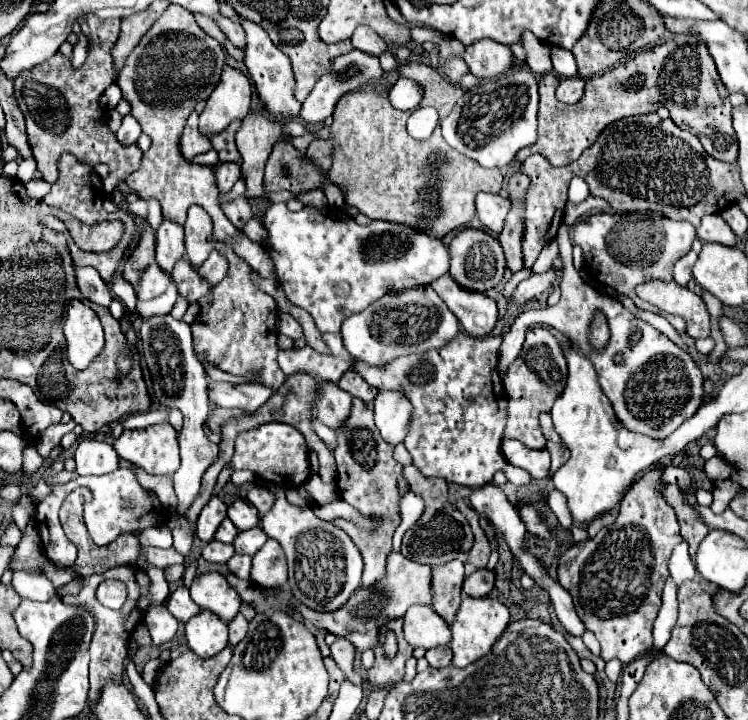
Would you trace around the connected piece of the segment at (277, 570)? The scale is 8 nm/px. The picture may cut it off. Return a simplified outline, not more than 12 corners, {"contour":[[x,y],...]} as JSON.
{"contour":[[269,538],[253,556],[251,582],[279,588],[287,582],[287,562]]}

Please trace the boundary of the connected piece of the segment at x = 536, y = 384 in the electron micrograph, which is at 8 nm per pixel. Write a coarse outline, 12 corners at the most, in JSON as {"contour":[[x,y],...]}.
{"contour":[[527,332],[503,380],[505,438],[545,448],[539,414],[565,388],[555,336]]}

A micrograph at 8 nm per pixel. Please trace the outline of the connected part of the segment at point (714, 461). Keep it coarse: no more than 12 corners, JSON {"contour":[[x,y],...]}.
{"contour":[[721,457],[705,462],[712,483],[730,478],[732,466]]}

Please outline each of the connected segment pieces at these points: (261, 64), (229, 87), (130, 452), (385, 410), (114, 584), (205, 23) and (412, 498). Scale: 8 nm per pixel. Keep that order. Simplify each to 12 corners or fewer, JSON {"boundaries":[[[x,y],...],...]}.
{"boundaries":[[[241,20],[245,66],[275,118],[295,118],[289,58],[267,32]],[[225,66],[199,116],[211,138],[249,114],[251,82]],[[169,422],[123,430],[119,458],[149,474],[179,468],[177,432]],[[379,392],[375,424],[389,444],[409,432],[413,406],[401,392]],[[105,580],[97,598],[107,608],[123,608],[127,586]],[[195,14],[195,20],[211,38],[225,42],[225,34],[217,22],[205,14]],[[407,492],[399,500],[401,524],[393,534],[392,548],[400,551],[403,534],[423,512],[417,494]]]}

